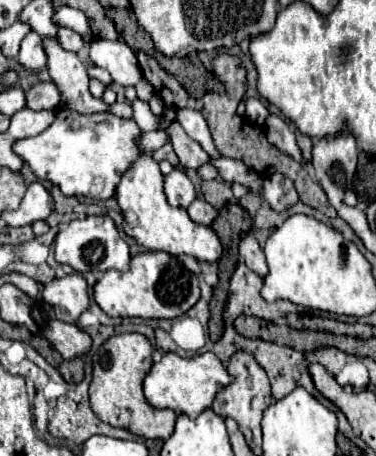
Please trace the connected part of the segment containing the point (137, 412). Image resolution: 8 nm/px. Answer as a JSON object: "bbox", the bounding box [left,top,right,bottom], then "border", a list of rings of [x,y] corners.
{"bbox":[89,333,177,439],"border":[[[125,333],[107,339],[93,355],[93,381],[89,387],[91,409],[95,415],[111,425],[129,429],[131,433],[145,439],[169,439],[177,421],[177,413],[169,409],[155,409],[143,397],[143,379],[149,373],[153,359],[153,347],[145,335]]]}

